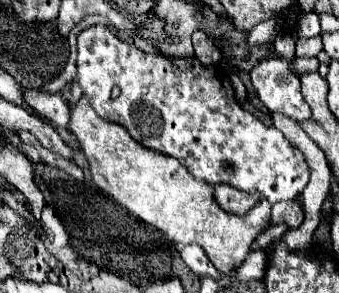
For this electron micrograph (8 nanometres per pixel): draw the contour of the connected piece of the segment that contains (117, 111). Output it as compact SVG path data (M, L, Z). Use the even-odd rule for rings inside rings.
M93 25L79 33L77 77L91 107L107 121L121 123L129 135L143 147L155 149L163 155L179 159L179 163L195 177L209 185L229 183L243 191L257 191L269 203L291 201L301 193L309 181L309 167L303 153L293 147L277 129L263 125L255 115L243 111L235 99L235 91L227 73L219 65L203 65L199 59L149 55L135 45L119 39L107 25ZM225 165L233 165L233 173L225 171Z

